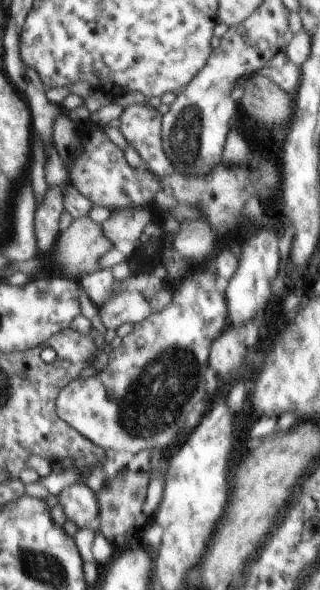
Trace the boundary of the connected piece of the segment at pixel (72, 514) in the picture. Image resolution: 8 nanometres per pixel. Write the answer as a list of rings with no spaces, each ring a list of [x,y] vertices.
[[[76,481],[58,495],[58,505],[66,519],[73,521],[78,529],[95,524],[98,519],[98,501],[96,494],[87,486]]]

